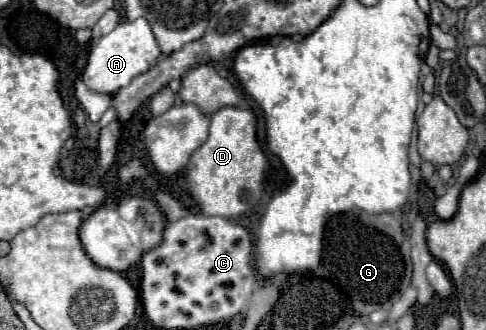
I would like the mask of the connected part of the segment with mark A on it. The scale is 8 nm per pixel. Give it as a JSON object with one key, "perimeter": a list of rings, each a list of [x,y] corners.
{"perimeter":[[[148,19],[124,21],[124,23],[118,23],[118,27],[112,33],[94,41],[82,81],[88,85],[88,89],[96,93],[112,95],[118,89],[126,87],[136,75],[142,75],[144,71],[148,71],[160,57],[162,57],[162,51],[154,39]]]}

